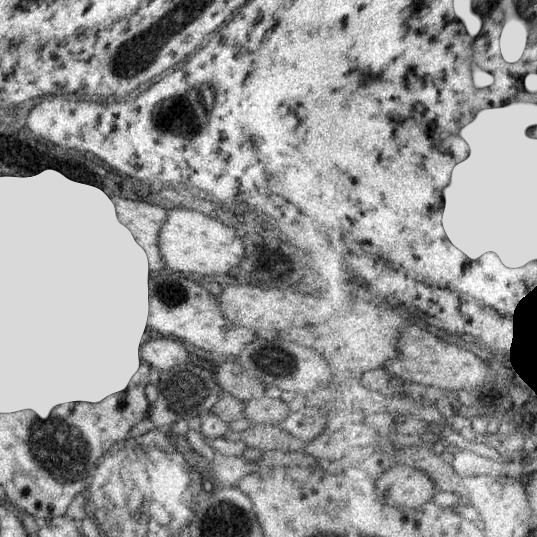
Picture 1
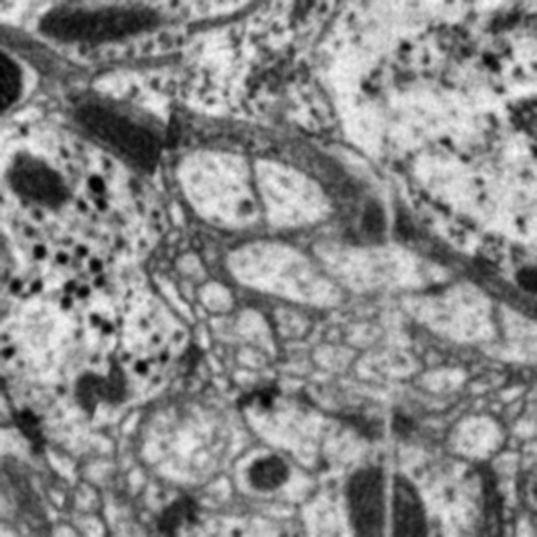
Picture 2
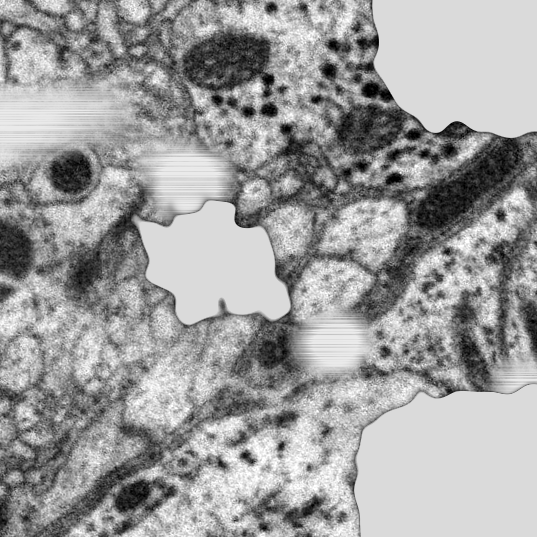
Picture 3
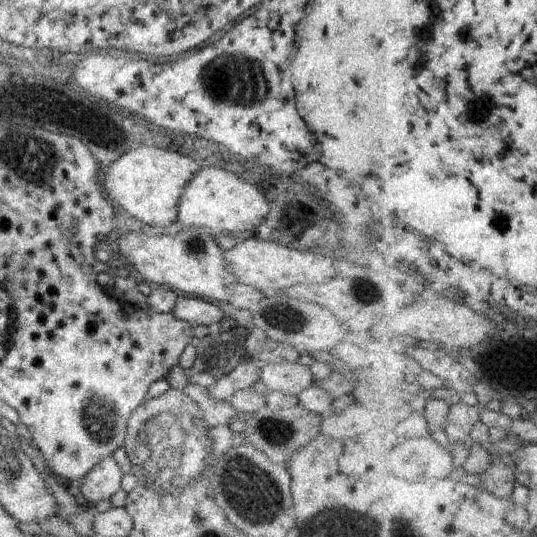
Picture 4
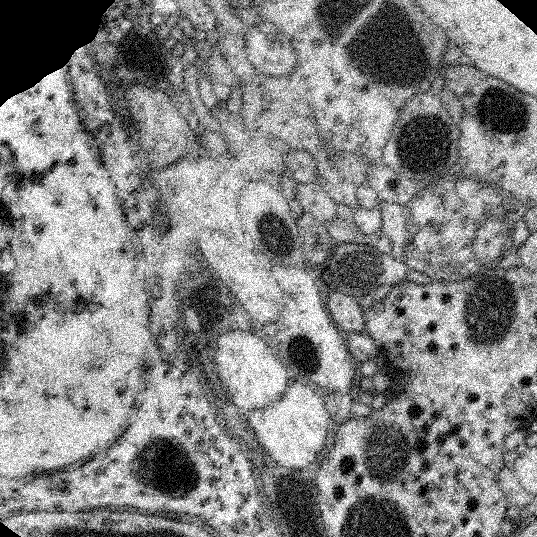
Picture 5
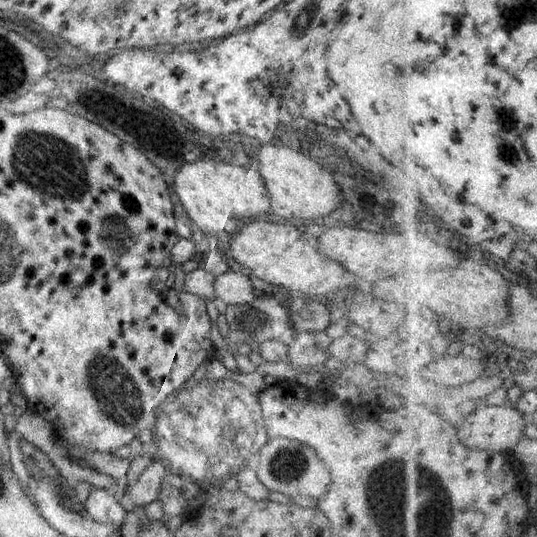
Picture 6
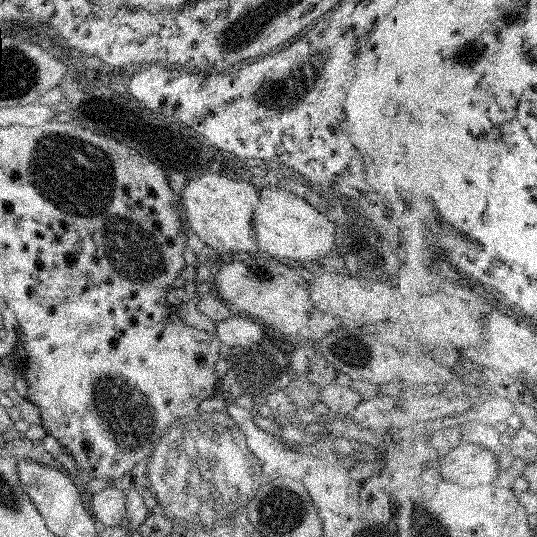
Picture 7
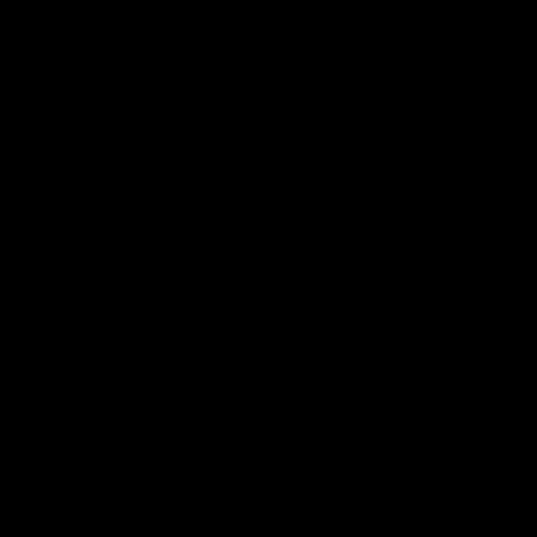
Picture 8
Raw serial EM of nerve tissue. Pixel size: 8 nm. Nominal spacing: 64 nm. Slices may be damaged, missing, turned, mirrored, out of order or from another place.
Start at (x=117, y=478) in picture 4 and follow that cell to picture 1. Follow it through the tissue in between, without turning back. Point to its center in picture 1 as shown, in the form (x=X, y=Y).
(x=58, y=536)

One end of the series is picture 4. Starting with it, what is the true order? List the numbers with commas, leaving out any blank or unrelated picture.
4, 5, 1, 7, 3, 6, 2

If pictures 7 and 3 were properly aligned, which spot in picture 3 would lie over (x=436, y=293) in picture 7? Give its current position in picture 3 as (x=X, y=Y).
(x=195, y=388)

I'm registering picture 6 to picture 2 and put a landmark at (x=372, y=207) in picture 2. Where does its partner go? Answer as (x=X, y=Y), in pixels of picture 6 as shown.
(x=391, y=196)

